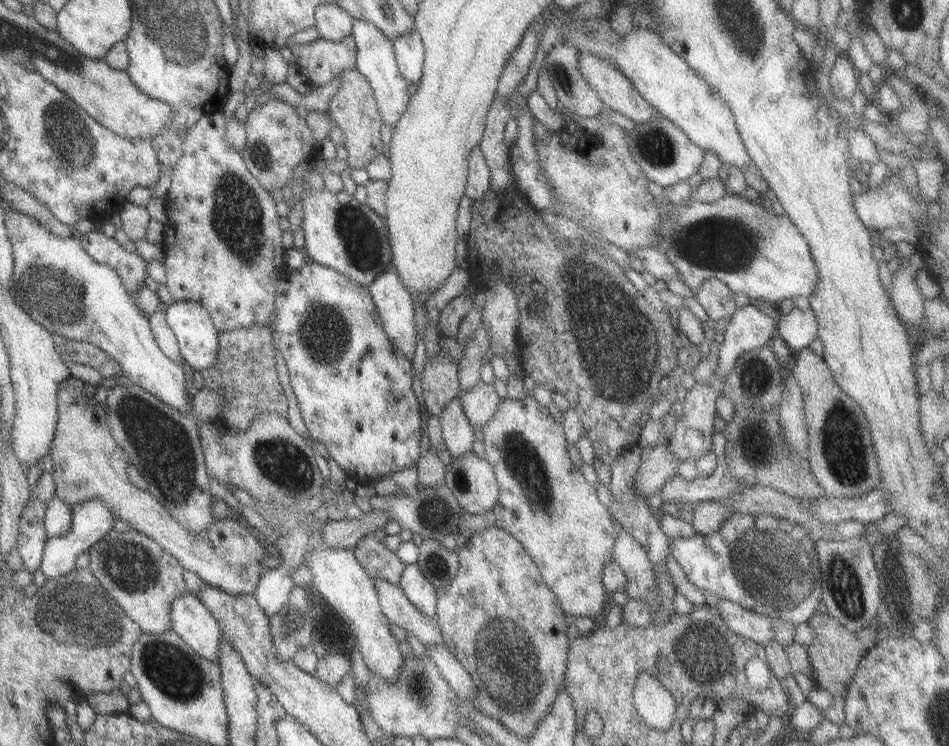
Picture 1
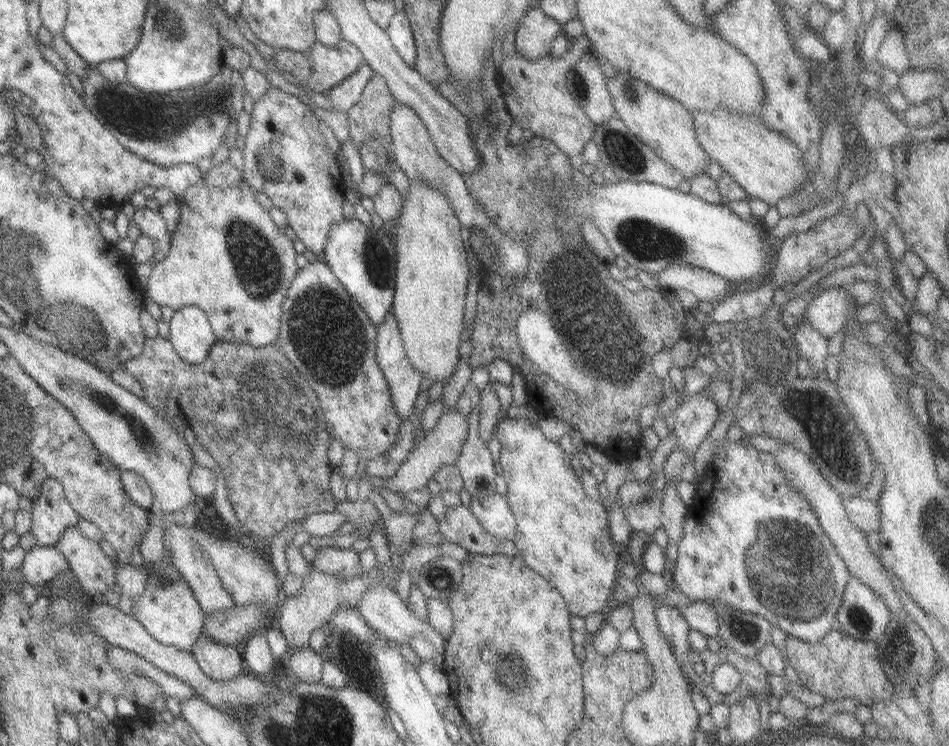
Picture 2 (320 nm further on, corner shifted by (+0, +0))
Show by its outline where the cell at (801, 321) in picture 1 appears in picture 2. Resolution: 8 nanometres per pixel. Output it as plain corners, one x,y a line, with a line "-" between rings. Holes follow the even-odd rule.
840,285
823,289
807,305
803,321
817,330
823,338
830,338
845,325
850,304
852,296

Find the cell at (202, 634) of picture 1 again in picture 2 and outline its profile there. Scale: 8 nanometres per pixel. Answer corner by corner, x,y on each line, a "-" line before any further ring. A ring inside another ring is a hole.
202,632
194,642
190,653
201,672
213,682
225,683
242,674
239,647
217,644
208,640

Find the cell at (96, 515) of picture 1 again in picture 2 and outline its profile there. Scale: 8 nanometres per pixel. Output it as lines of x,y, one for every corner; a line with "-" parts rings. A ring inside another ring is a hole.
35,546
25,553
16,569
21,574
21,582
34,587
63,574
69,568
62,554
53,546

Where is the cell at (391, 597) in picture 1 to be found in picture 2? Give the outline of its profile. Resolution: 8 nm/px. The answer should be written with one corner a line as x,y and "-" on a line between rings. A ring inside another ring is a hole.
320,548
312,560
312,565
317,569
317,572
323,574
341,574
343,577
352,577
360,572
357,556
358,553
353,552
350,548

